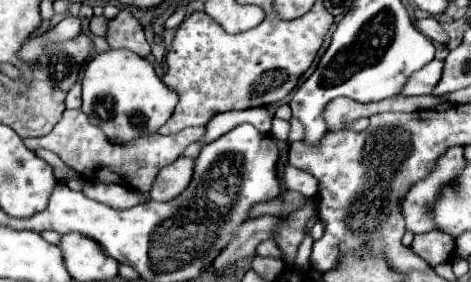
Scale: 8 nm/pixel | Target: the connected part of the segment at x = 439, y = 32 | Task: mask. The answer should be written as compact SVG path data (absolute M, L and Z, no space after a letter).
M434 17L416 19L416 27L418 27L426 37L430 37L430 39L436 41L436 43L446 43L446 41L448 41L446 31L440 27L440 23L438 23Z

